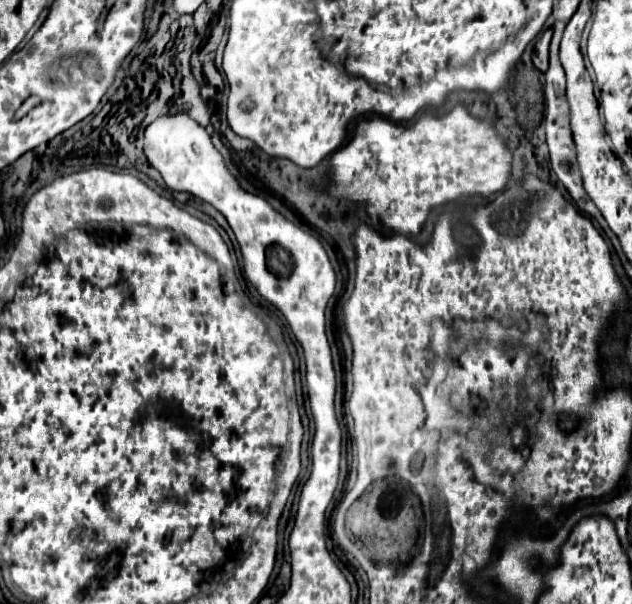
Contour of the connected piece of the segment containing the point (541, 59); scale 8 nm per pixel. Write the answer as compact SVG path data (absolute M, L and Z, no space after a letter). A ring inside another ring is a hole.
M546 29L536 45L534 45L534 65L544 73L548 69L548 45L550 45L550 37L552 37L552 29Z

